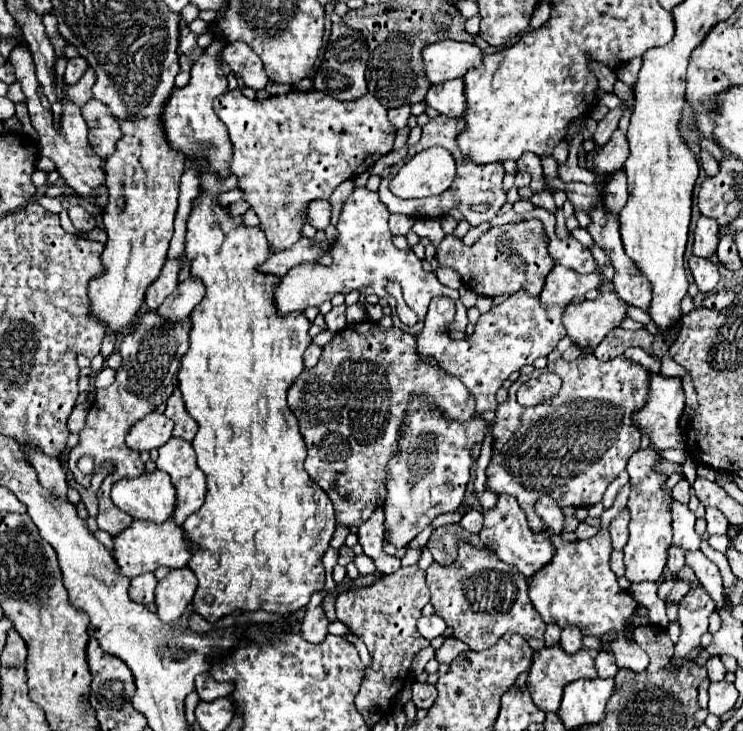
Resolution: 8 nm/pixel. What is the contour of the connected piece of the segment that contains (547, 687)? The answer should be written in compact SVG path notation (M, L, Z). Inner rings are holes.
M560 646L554 648L542 648L538 652L534 652L534 660L532 660L532 668L530 668L530 676L528 676L528 686L532 690L532 698L534 702L544 710L544 712L558 712L560 708L560 700L562 700L562 692L564 686L580 680L580 678L598 678L596 668L594 668L594 658L586 652L580 650L574 656L568 656L566 652L560 650Z

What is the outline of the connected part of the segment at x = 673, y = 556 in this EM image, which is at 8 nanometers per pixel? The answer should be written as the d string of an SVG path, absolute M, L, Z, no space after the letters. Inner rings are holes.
M674 544L668 548L668 562L666 568L672 572L672 578L676 578L676 572L684 566L684 550L676 548Z

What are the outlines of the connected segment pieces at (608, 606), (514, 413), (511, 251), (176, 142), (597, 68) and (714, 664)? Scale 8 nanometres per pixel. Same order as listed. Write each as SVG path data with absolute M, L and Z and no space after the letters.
M624 484L612 508L604 510L602 524L600 524L602 530L594 538L572 542L572 544L564 542L560 536L552 538L556 544L556 554L552 562L544 566L540 572L536 572L536 576L532 578L530 600L546 624L558 624L560 628L566 628L568 624L576 624L580 626L584 636L596 636L596 638L600 638L610 630L616 630L618 640L612 642L612 654L616 658L616 666L632 672L644 672L648 666L648 654L636 642L628 642L624 638L626 622L630 620L638 604L626 590L618 586L616 574L608 566L608 558L612 552L608 524L622 512L622 506L626 506L628 492L630 492L630 484Z
M584 354L576 358L576 362L566 362L560 358L558 362L548 364L546 372L556 372L562 376L562 392L556 398L532 408L522 408L516 402L516 390L532 376L520 376L508 388L508 400L498 404L492 426L492 460L486 470L486 488L494 494L506 492L514 496L524 510L528 524L532 524L532 532L536 534L548 528L534 510L534 504L540 496L552 496L560 508L592 506L602 500L608 484L618 478L618 474L626 468L632 452L640 448L640 430L636 424L632 424L632 412L636 412L636 408L640 408L640 404L644 404L648 398L648 370L628 360L626 356L616 356L608 362L598 360L594 354Z
M528 220L528 222L490 228L470 248L464 246L462 240L448 234L438 246L436 260L440 266L454 268L470 290L488 298L494 298L500 294L516 294L522 288L536 296L544 288L544 280L548 272L552 272L552 268L556 266L556 260L552 260L548 252L546 232L540 220Z
M212 40L206 52L194 62L188 86L174 88L164 108L164 130L170 140L170 146L182 152L184 156L202 156L210 160L212 168L222 178L230 174L228 166L232 162L232 144L228 138L228 130L212 110L212 102L216 96L228 92L228 82L226 82L226 76L222 74L222 60L220 60L220 52L224 46L226 46L226 40Z
M592 62L590 64L592 66L592 70L594 70L594 74L596 74L596 78L598 78L598 82L600 82L600 88L604 90L604 92L614 92L614 84L616 84L616 74L610 70L610 68L606 68L604 64L598 64L598 62Z
M712 656L712 658L706 662L706 668L708 668L708 680L710 680L710 682L724 680L726 668L724 668L724 664L722 664L722 660L720 660L718 656Z

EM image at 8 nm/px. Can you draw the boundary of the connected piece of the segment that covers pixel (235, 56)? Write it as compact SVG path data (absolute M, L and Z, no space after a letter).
M244 42L228 44L222 52L222 60L244 80L246 86L262 90L268 84L268 76L260 64L260 58Z

